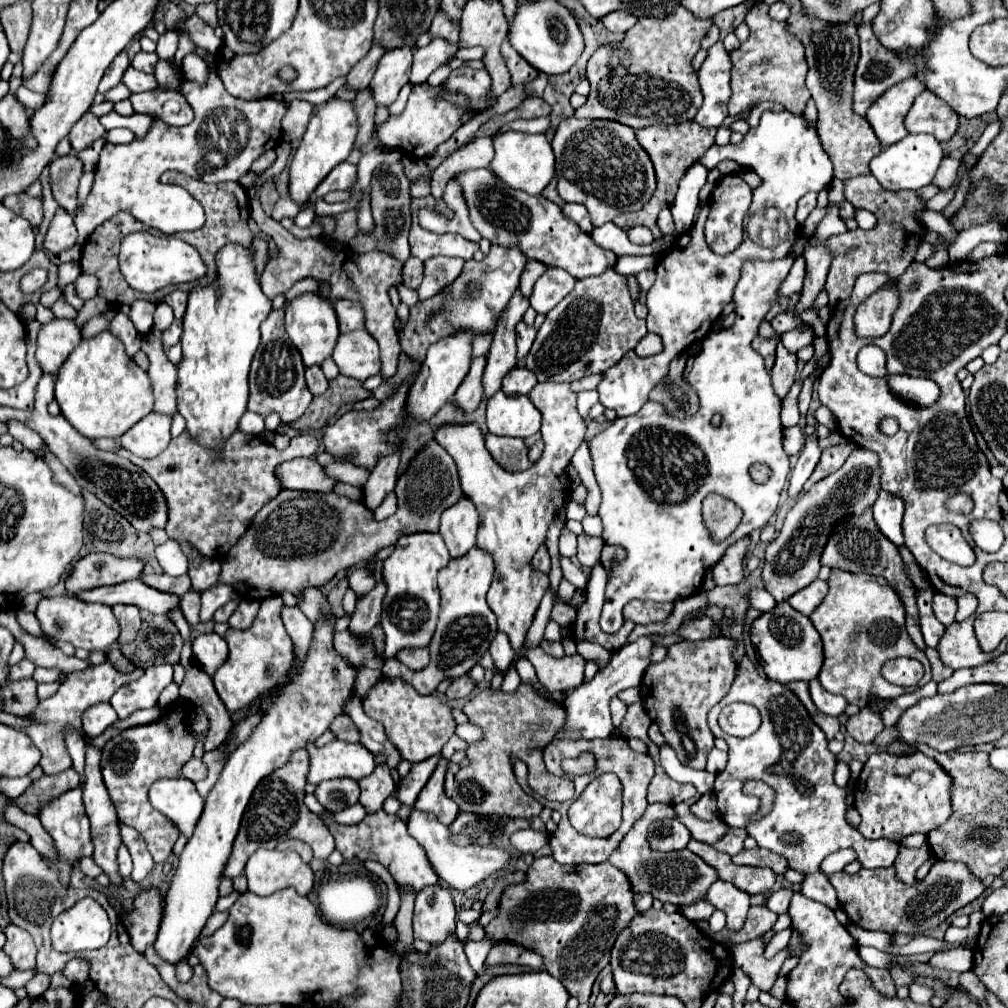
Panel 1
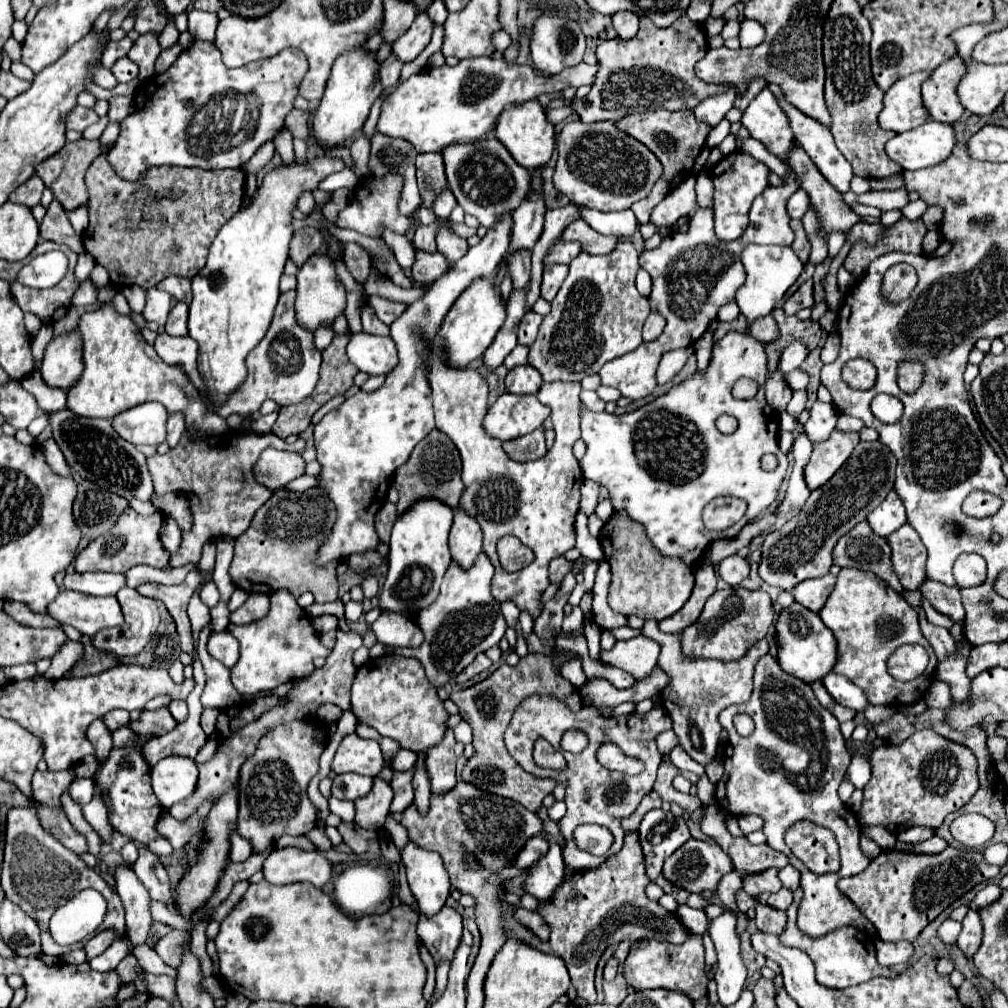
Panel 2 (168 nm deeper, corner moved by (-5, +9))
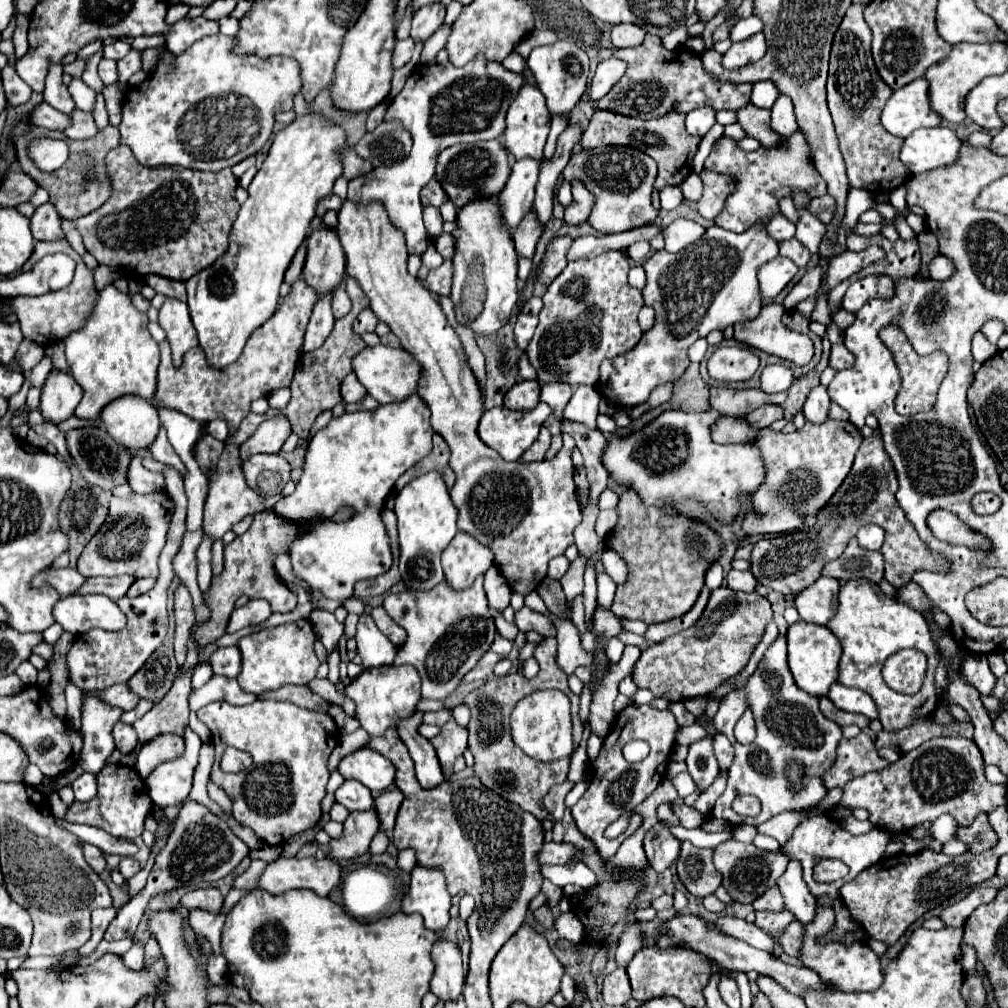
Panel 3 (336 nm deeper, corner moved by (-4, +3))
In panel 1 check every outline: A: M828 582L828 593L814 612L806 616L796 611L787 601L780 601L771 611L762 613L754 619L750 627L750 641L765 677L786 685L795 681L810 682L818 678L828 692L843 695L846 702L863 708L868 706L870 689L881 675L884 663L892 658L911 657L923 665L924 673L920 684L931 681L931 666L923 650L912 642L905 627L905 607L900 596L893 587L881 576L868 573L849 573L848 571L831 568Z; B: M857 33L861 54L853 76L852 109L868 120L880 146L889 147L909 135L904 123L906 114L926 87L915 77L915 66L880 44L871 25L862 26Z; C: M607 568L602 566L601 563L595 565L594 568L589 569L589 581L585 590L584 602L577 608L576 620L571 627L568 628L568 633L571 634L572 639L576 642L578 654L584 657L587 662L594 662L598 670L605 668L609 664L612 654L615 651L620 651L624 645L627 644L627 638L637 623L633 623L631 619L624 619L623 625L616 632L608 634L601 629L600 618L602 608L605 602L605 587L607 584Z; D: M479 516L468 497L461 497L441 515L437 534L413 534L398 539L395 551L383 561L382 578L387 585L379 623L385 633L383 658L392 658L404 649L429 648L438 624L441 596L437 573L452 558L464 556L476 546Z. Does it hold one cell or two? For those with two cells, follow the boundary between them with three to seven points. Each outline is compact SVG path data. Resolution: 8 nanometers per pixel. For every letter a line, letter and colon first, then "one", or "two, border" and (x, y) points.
A: two, border (809, 616), (808, 618), (819, 634), (822, 644), (823, 659), (817, 677)
B: two, border (914, 76), (903, 78), (888, 87), (866, 110), (865, 116)
C: two, border (576, 642), (594, 642), (612, 653)
D: two, border (439, 532), (447, 550), (453, 557)

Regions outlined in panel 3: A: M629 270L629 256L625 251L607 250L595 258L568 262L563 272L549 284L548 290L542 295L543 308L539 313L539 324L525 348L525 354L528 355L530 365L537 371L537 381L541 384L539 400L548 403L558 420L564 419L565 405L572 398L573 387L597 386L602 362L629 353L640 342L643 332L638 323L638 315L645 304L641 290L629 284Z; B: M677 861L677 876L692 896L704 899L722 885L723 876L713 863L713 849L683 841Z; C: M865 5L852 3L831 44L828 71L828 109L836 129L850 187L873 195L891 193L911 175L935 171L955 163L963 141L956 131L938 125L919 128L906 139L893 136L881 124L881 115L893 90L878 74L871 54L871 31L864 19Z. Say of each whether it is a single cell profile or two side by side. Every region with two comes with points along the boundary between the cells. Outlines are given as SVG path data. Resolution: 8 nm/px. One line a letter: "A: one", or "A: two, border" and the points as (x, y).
A: two, border (541, 385), (551, 381), (562, 380), (573, 386)
B: one
C: two, border (904, 139), (901, 143), (898, 157), (911, 174)

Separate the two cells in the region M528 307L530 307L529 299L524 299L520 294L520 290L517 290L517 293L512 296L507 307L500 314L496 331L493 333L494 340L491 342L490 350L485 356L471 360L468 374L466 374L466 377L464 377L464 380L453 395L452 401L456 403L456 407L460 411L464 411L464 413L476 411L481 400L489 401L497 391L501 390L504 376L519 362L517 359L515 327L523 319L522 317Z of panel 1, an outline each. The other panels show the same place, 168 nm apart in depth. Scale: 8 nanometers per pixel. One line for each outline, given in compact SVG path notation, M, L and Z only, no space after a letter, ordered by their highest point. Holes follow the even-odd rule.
M517 290L500 314L496 331L493 333L494 340L491 342L490 350L485 354L485 369L481 379L483 401L489 401L501 390L504 376L519 362L515 327L523 319L528 307L530 307L529 299L524 299L520 290Z
M480 356L471 360L470 369L464 380L458 386L456 393L453 395L452 401L456 403L456 407L464 413L472 413L476 411L481 403L483 396L483 388L481 386L482 374L485 369L485 356Z

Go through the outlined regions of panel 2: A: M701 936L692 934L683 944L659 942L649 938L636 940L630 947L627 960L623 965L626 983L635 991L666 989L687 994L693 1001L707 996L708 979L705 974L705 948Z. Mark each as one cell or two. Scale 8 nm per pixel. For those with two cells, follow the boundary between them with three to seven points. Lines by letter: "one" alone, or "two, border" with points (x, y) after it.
A: one

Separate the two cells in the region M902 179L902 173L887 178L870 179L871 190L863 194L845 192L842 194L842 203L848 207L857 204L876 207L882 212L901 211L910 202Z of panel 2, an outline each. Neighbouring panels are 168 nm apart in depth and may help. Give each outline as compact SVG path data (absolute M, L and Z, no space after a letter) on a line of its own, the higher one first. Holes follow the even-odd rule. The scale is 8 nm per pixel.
M902 173L893 174L887 178L870 179L870 186L873 190L896 190L896 188L904 189L904 181L902 181Z
M896 188L896 190L871 189L863 194L849 191L842 194L842 203L848 207L857 204L876 207L882 212L901 211L910 202L907 194L908 192L901 188Z

